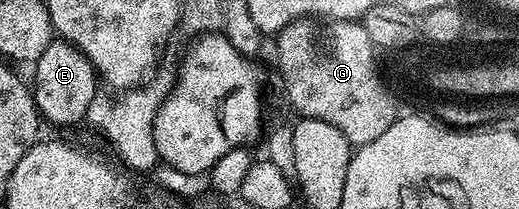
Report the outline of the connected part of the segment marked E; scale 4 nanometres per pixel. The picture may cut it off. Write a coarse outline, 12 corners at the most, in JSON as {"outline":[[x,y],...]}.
{"outline":[[69,41],[33,62],[39,114],[82,125],[100,78]]}

